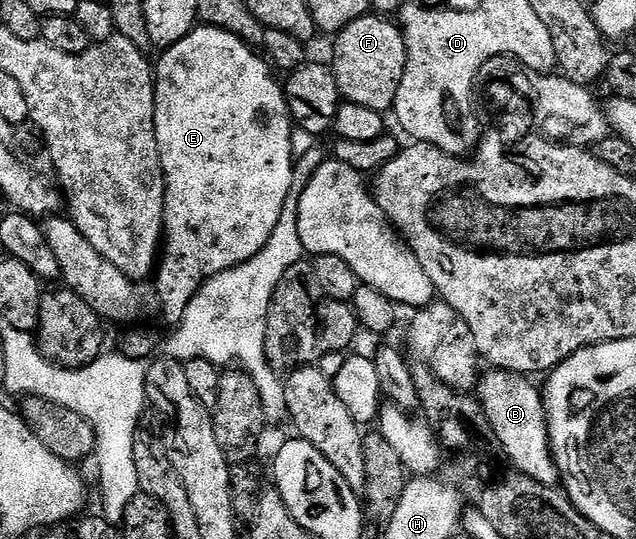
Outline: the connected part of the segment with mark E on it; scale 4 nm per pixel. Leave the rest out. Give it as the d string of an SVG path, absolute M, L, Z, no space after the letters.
M197 25L178 44L167 47L154 66L156 80L156 103L154 104L154 128L158 140L160 163L164 173L164 233L162 235L162 257L154 270L154 285L160 297L163 317L168 317L172 324L179 323L184 309L190 300L200 291L200 285L218 272L226 272L254 256L270 240L270 232L278 225L278 216L292 191L292 171L294 159L291 154L291 132L294 127L292 115L288 113L288 99L284 97L283 85L278 81L273 67L257 51L230 32L217 26Z

